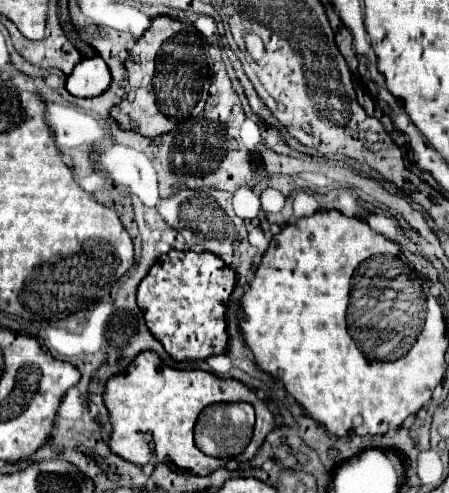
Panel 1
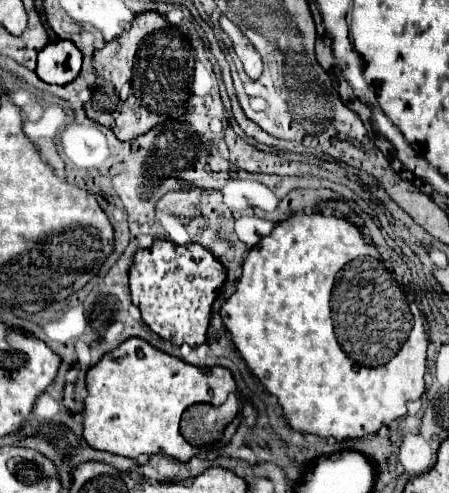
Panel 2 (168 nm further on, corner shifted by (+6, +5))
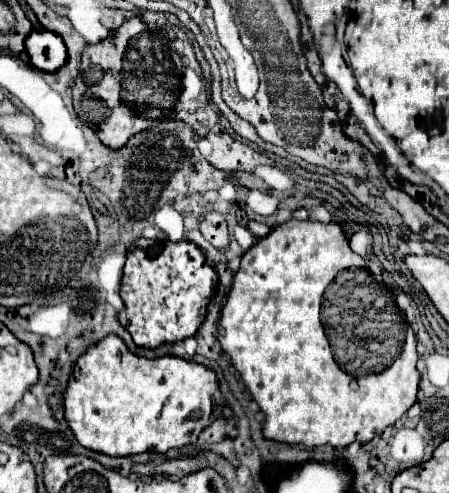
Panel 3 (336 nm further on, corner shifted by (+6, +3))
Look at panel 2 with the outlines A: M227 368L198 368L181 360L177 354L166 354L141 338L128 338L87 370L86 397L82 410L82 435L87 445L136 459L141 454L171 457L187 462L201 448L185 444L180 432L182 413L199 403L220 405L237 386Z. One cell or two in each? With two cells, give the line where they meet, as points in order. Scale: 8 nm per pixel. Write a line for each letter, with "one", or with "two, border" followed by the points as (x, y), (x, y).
A: one

